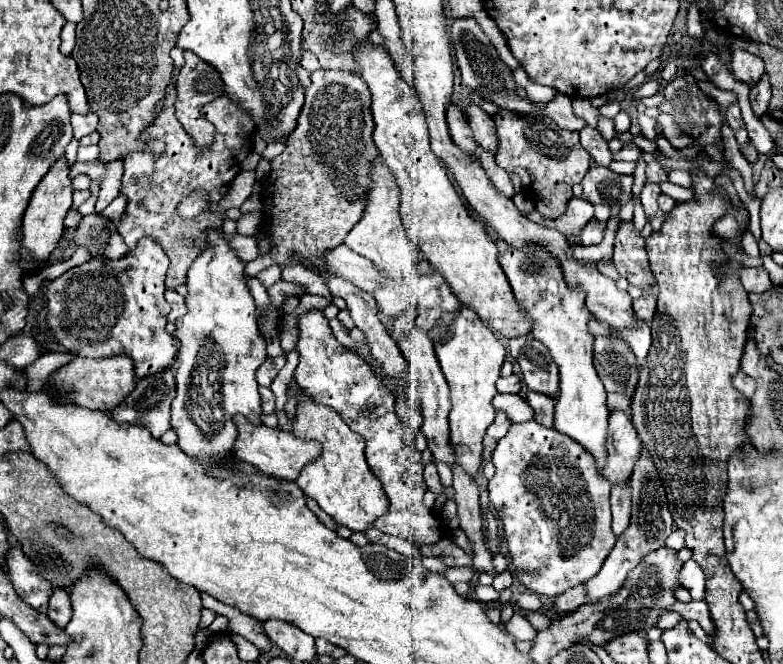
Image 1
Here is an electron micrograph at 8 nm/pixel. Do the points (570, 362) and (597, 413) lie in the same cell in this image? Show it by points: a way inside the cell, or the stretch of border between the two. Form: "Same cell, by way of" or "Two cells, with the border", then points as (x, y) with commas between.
Same cell, by way of (585, 386)

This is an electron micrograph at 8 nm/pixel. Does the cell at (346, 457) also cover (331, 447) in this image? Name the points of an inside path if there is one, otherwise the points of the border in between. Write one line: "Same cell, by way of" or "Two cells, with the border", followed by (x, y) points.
Same cell, by way of (344, 452)

